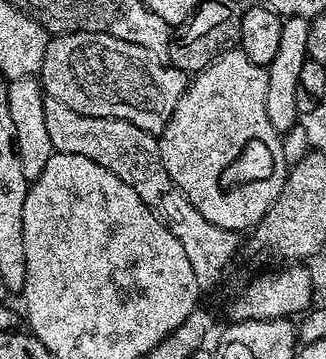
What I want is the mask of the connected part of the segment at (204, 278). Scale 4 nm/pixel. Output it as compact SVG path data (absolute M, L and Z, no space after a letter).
M46 99L43 119L47 121L47 135L51 137L54 152L67 154L83 154L83 158L91 158L91 162L99 162L115 178L123 178L123 182L143 198L143 202L167 226L175 238L183 246L191 269L195 270L195 278L202 289L209 290L221 280L221 271L229 264L229 259L237 252L238 233L231 229L221 229L203 218L185 195L171 182L167 170L161 161L161 145L158 137L147 130L139 130L126 120L119 118L95 118L87 114L79 114L71 110L71 106L63 106L63 102Z

